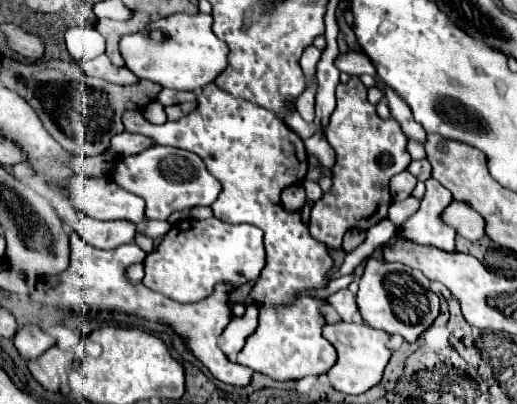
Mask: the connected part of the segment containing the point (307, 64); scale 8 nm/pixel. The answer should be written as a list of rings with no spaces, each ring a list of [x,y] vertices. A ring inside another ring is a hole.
[[[309,46],[305,48],[303,52],[303,58],[301,58],[301,66],[303,66],[303,72],[307,76],[307,84],[311,84],[311,80],[315,78],[315,66],[319,62],[319,56],[321,56],[321,50],[315,48],[315,46]]]

